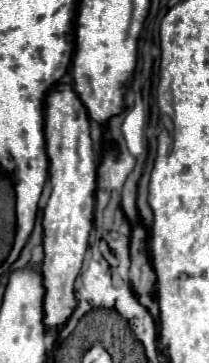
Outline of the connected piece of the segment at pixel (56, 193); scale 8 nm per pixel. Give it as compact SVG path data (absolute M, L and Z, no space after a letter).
M57 85L47 97L45 111L45 141L49 157L49 181L53 185L53 191L43 211L45 257L39 269L45 285L43 323L51 331L63 329L77 307L75 279L81 273L83 257L89 247L89 233L93 229L95 161L87 123L87 111L75 91L69 85Z

